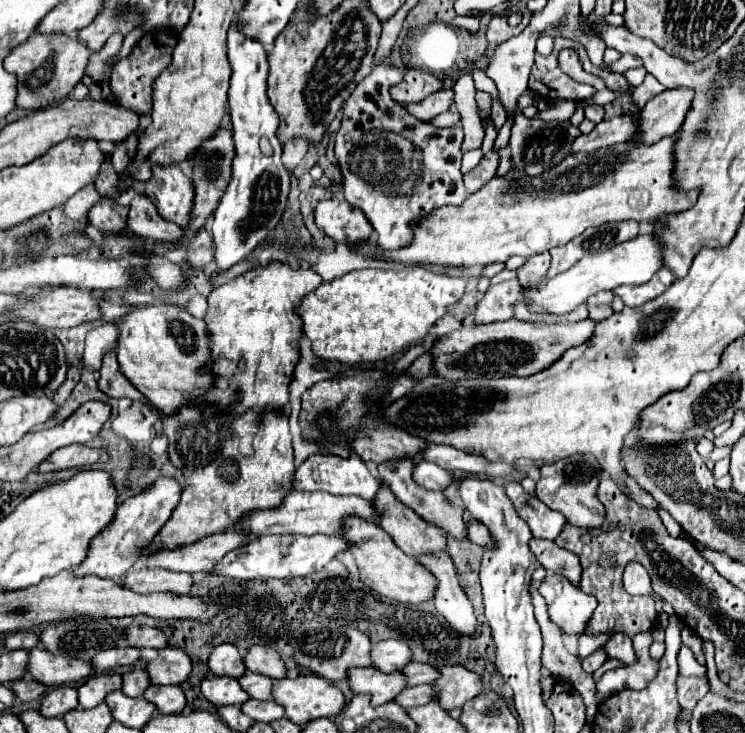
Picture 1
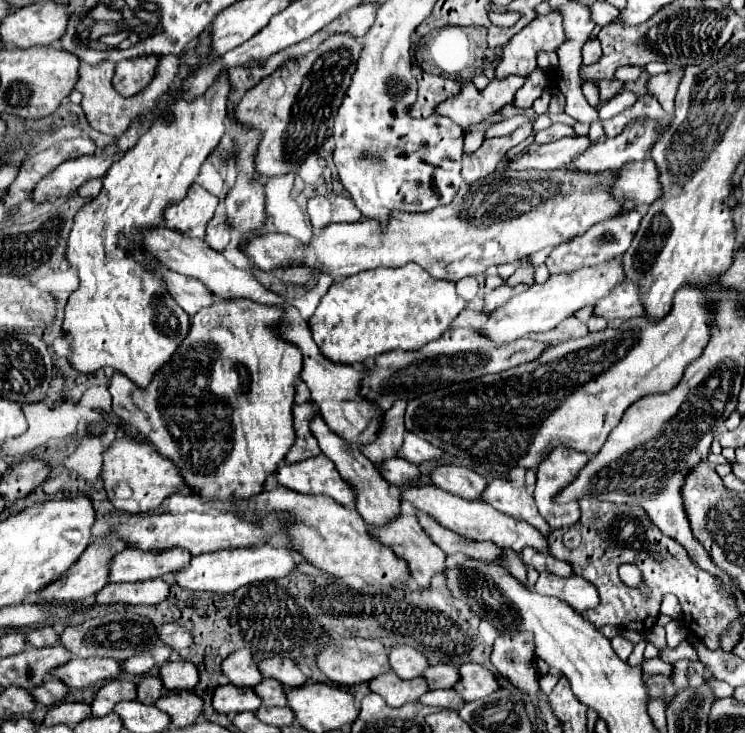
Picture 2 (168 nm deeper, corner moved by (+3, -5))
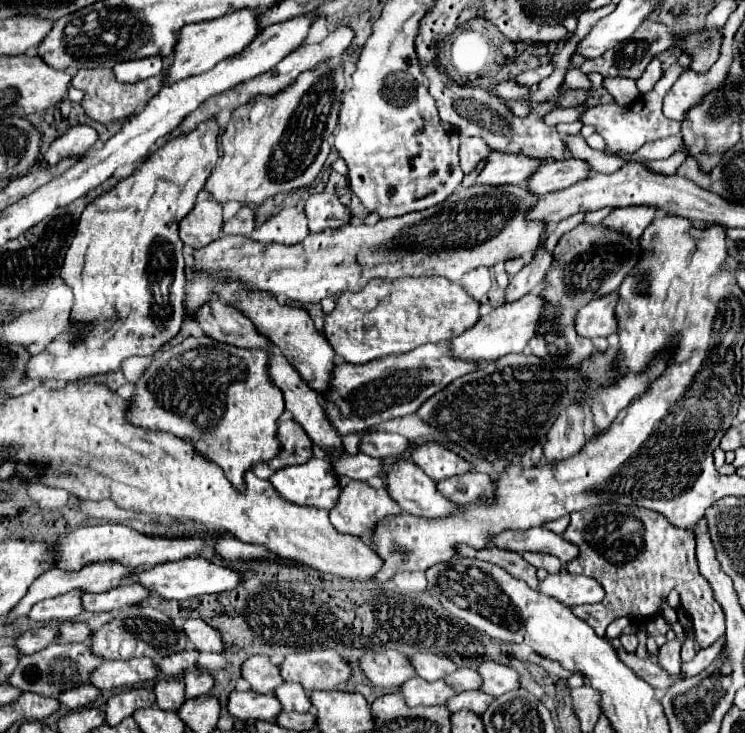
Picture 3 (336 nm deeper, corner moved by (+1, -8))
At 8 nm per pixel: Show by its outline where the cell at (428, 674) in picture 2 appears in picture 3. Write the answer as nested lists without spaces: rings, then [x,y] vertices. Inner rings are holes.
[[[459,668],[457,672],[449,674],[443,678],[455,692],[465,692],[465,690],[479,690],[483,680],[477,670],[471,668]]]

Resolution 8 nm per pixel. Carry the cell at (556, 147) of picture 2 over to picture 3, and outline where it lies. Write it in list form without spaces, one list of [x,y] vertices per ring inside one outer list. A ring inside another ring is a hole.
[[[491,152],[485,162],[481,160],[477,168],[463,176],[461,186],[469,188],[475,184],[487,184],[487,186],[505,186],[505,184],[525,184],[525,176],[533,172],[533,168],[541,166],[541,160],[521,156],[521,154],[501,154]]]

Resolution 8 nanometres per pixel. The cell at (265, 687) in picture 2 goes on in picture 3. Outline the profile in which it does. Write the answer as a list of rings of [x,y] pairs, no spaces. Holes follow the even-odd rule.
[[[285,682],[281,684],[281,688],[277,688],[275,696],[279,698],[285,712],[309,712],[311,710],[309,694],[303,690],[301,684]]]

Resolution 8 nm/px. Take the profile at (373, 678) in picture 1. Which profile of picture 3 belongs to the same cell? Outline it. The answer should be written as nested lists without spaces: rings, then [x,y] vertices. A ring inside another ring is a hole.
[[[417,676],[403,684],[401,694],[405,694],[405,702],[409,706],[433,706],[445,704],[449,698],[455,696],[455,690],[449,688],[449,684],[445,684],[443,680],[427,682]]]

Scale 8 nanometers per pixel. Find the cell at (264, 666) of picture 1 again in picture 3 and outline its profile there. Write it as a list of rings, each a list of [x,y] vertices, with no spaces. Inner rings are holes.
[[[333,648],[311,650],[305,654],[289,654],[281,664],[281,676],[287,682],[301,684],[307,692],[335,690],[353,674],[347,658]]]

